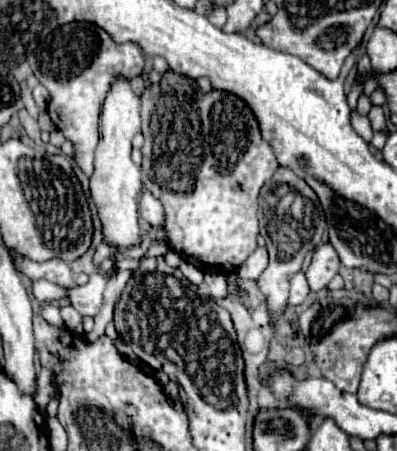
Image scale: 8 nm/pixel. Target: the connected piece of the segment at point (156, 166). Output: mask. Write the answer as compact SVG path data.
M167 72L161 90L145 90L141 96L143 118L143 186L161 200L165 208L165 232L173 252L203 272L235 272L257 248L257 196L261 186L279 168L271 146L261 138L259 124L251 108L229 92L199 92L195 80Z

